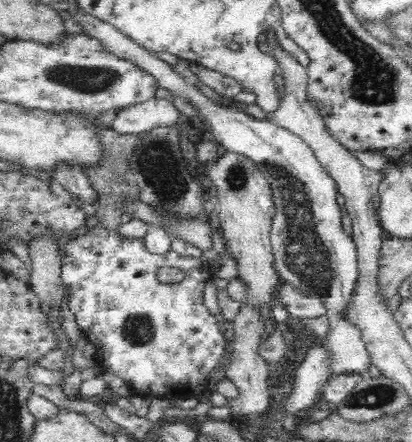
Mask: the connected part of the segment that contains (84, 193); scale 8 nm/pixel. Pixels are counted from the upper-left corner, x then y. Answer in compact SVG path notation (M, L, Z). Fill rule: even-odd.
M58 167L52 175L68 190L79 202L83 204L96 204L98 192L91 185L89 177L85 172L75 167Z

